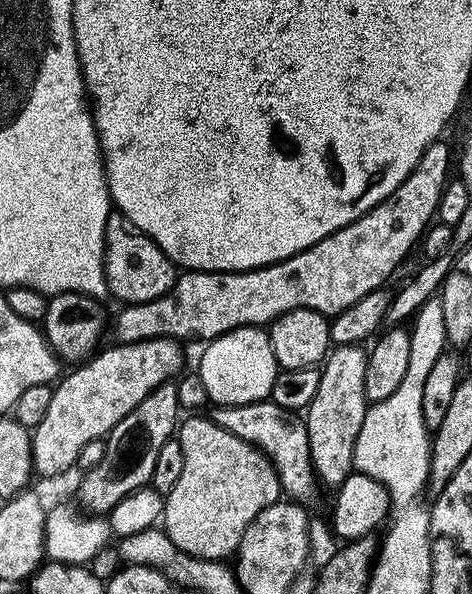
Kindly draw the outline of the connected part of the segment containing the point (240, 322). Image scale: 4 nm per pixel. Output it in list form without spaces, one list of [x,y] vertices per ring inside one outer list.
[[[440,138],[430,144],[421,158],[421,162],[411,171],[409,178],[389,194],[377,206],[373,206],[361,218],[349,222],[341,230],[321,238],[313,246],[293,254],[276,264],[264,268],[254,268],[248,272],[193,272],[183,270],[176,275],[175,284],[161,298],[153,298],[149,302],[128,304],[120,307],[115,316],[115,337],[121,344],[152,340],[162,336],[170,336],[172,340],[188,342],[187,340],[216,340],[234,328],[250,328],[252,326],[267,326],[281,314],[298,308],[317,310],[325,317],[341,314],[341,310],[349,310],[353,302],[365,298],[365,294],[380,291],[383,283],[394,274],[395,267],[411,252],[411,247],[420,243],[425,229],[436,219],[439,211],[439,199],[449,179],[447,171],[453,168],[451,148],[446,139]]]

